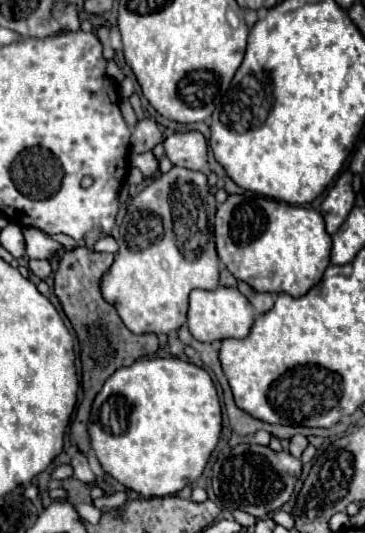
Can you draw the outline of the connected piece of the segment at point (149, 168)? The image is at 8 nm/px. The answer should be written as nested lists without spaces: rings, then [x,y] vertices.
[[[152,153],[132,155],[132,165],[136,165],[146,179],[150,179],[156,173],[156,169],[158,169],[158,161],[156,161],[156,157]]]

